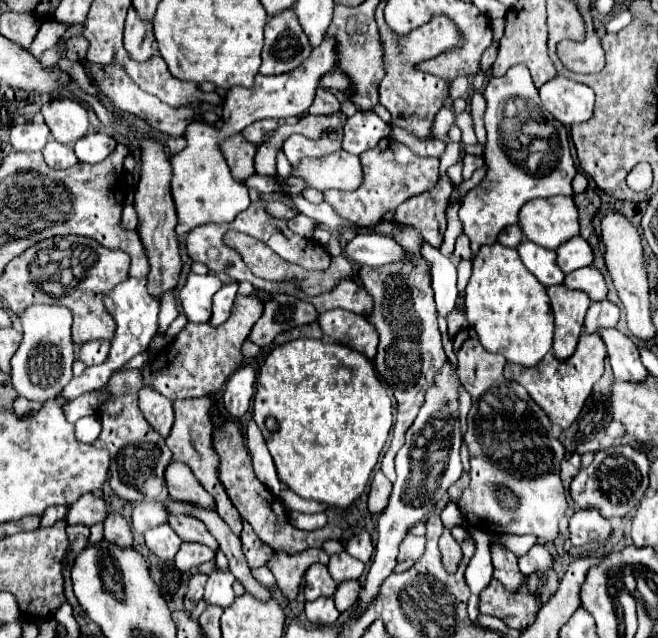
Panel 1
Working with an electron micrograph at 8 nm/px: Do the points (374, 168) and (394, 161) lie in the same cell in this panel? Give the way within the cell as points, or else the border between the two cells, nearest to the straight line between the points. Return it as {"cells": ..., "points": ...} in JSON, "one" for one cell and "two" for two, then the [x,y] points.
{"cells":"one","points":[[384,165]]}

